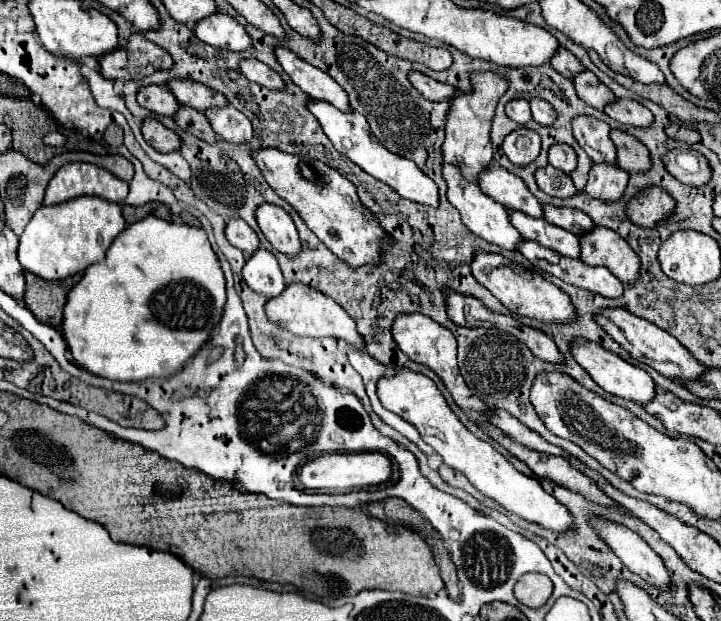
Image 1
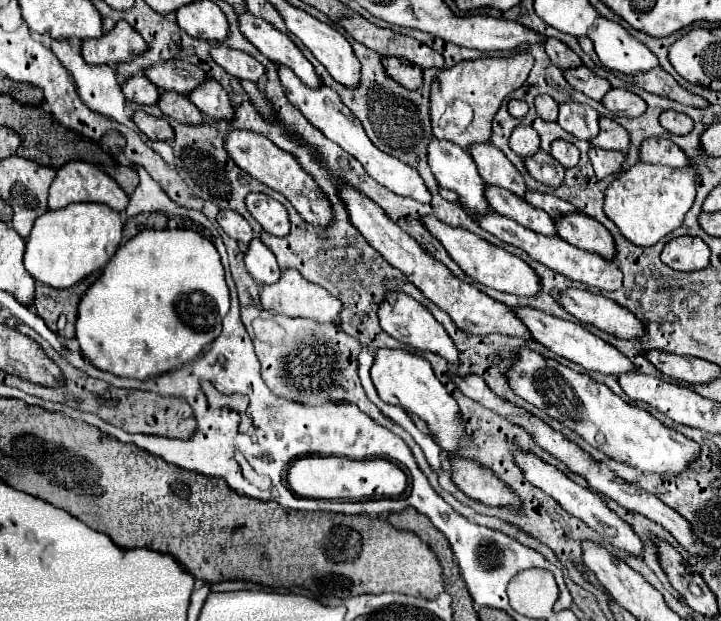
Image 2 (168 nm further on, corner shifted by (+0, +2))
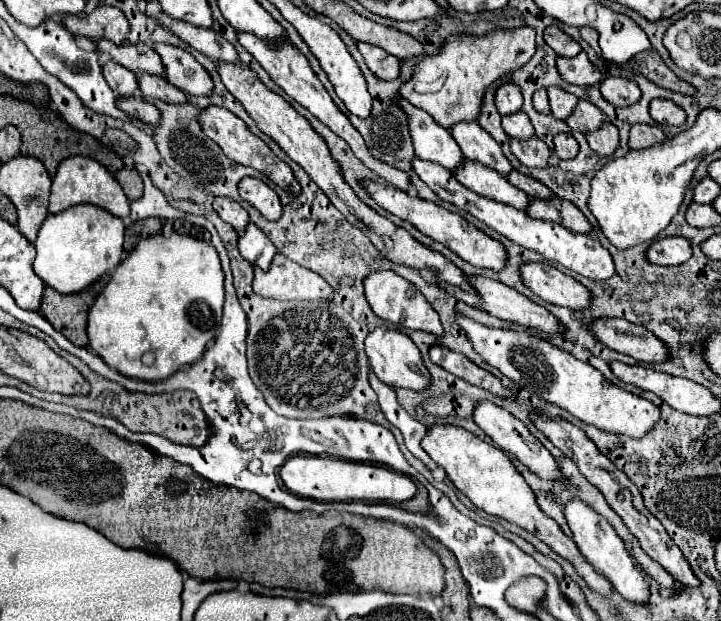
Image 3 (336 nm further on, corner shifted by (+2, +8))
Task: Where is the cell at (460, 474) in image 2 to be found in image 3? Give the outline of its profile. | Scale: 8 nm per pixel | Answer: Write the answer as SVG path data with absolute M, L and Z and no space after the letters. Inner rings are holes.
M432 425L432 427L428 427L428 433L424 435L420 445L436 461L436 465L446 469L450 481L478 509L486 511L488 515L502 517L502 519L516 523L518 527L534 533L538 539L542 539L546 545L550 545L558 555L568 559L576 567L578 575L590 585L590 589L594 589L602 597L610 595L610 591L612 591L610 581L604 575L596 573L596 569L584 559L584 555L580 555L580 549L576 547L576 543L560 531L560 527L556 525L554 519L550 519L548 515L544 515L540 511L536 497L534 497L534 491L528 487L524 477L516 471L514 463L510 461L510 457L502 449L498 449L490 443L484 443L480 437L476 437L470 431L456 427L456 425Z

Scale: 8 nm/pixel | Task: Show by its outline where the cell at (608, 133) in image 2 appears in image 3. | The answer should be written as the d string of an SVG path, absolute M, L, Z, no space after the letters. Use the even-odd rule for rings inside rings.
M580 99L576 103L576 111L572 111L572 115L566 119L566 123L568 123L568 127L572 127L576 131L590 133L590 131L596 131L604 123L604 113L596 105Z

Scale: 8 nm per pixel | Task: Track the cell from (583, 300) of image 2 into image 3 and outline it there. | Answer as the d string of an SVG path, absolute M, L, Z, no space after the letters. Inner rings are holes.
M524 263L520 275L524 285L548 303L572 309L586 309L590 303L590 293L582 283L548 263Z

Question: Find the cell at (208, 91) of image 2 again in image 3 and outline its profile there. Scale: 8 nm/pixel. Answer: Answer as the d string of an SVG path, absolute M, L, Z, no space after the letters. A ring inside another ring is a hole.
M154 43L152 49L164 63L166 79L188 95L210 95L214 83L206 69L184 49L166 43Z

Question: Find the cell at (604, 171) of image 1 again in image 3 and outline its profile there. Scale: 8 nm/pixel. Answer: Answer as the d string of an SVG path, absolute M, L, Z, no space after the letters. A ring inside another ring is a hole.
M606 121L604 127L600 127L594 133L588 133L586 137L588 137L590 149L598 157L610 157L616 151L616 147L618 147L618 129L610 121Z

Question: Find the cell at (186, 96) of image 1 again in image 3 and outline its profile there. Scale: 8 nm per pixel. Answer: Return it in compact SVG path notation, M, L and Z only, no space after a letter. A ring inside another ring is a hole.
M96 39L94 43L98 47L98 53L108 53L112 57L112 61L122 63L126 69L134 71L136 75L142 75L142 73L162 75L162 71L164 71L160 55L156 55L156 51L152 51L152 47L148 47L144 43L116 45L108 39Z

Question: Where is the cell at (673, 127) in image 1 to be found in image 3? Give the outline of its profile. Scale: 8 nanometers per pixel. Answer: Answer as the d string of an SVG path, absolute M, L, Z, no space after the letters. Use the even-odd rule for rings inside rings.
M652 99L650 115L656 123L664 123L664 125L682 125L686 121L684 109L668 99Z

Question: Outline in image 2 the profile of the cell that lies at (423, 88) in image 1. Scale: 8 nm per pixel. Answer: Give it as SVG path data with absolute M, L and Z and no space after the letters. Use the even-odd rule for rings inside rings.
M384 57L384 67L386 67L386 73L396 79L400 85L404 85L406 89L414 91L414 89L420 89L424 79L422 79L422 69L416 67L416 65L410 65L408 61L402 61L398 57Z

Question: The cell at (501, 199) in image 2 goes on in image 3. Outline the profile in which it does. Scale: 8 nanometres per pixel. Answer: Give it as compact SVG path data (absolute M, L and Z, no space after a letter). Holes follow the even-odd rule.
M464 159L464 163L460 163L460 173L454 177L464 187L472 189L474 193L478 193L482 197L490 197L494 201L512 205L520 211L524 211L528 207L530 197L524 195L524 191L512 187L500 173L492 171L490 167L482 167L482 163L472 163L472 161Z

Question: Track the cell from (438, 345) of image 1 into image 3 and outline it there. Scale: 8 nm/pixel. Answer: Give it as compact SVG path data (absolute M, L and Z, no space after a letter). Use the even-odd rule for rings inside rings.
M378 271L378 273L372 273L364 279L366 301L370 303L372 311L378 317L382 317L384 321L394 323L394 325L404 325L404 327L410 327L410 329L420 329L420 331L426 331L426 333L442 335L444 331L442 331L442 325L440 325L439 315L430 303L424 297L416 297L416 291L414 291L412 299L406 297L406 289L410 289L410 287L412 287L412 283L408 283L406 279L402 279L394 271ZM410 323L414 323L414 325L410 325Z

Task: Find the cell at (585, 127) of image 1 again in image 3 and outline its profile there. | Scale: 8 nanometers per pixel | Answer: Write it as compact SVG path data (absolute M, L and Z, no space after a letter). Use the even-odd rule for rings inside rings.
M548 87L546 91L548 91L552 115L554 115L556 119L566 119L566 117L574 111L574 107L576 107L576 103L578 103L578 97L572 95L572 93L566 93L566 91L560 89L560 87Z

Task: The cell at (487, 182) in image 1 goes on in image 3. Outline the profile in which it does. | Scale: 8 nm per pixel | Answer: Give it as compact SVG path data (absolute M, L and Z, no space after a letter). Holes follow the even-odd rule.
M476 121L456 123L450 127L450 133L452 133L454 141L460 145L460 151L466 159L478 161L478 163L498 171L504 177L512 171L512 165L504 157L500 145L494 143L490 133L486 133Z

